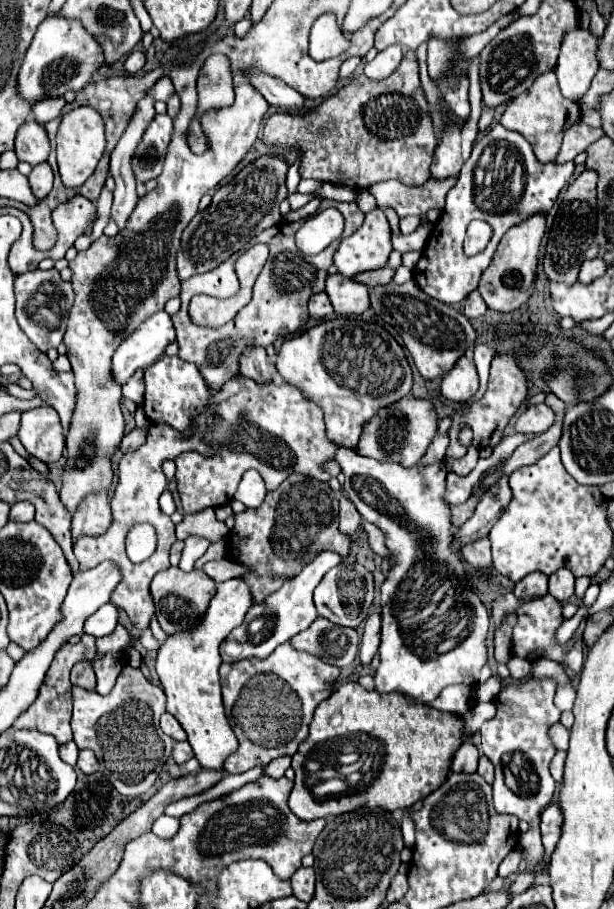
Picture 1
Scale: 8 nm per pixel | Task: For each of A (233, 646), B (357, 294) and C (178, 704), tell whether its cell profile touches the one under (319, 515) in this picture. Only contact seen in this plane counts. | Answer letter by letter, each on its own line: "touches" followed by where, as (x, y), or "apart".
A: touches (299, 572)
B: apart
C: touches (248, 588)

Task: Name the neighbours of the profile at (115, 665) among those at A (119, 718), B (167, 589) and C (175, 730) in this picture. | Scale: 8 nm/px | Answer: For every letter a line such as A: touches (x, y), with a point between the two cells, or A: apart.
A: touches (114, 683)
B: apart
C: apart

